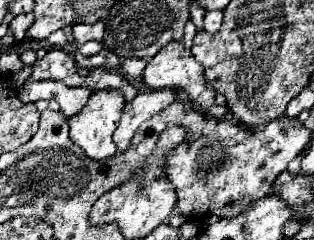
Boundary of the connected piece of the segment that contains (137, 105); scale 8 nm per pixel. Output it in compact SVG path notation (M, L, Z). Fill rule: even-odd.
M150 90L150 92L138 94L132 102L128 102L124 106L120 124L114 132L114 142L116 142L118 150L128 148L128 142L132 140L134 132L140 128L142 122L150 120L154 114L162 112L176 100L178 100L176 90Z

